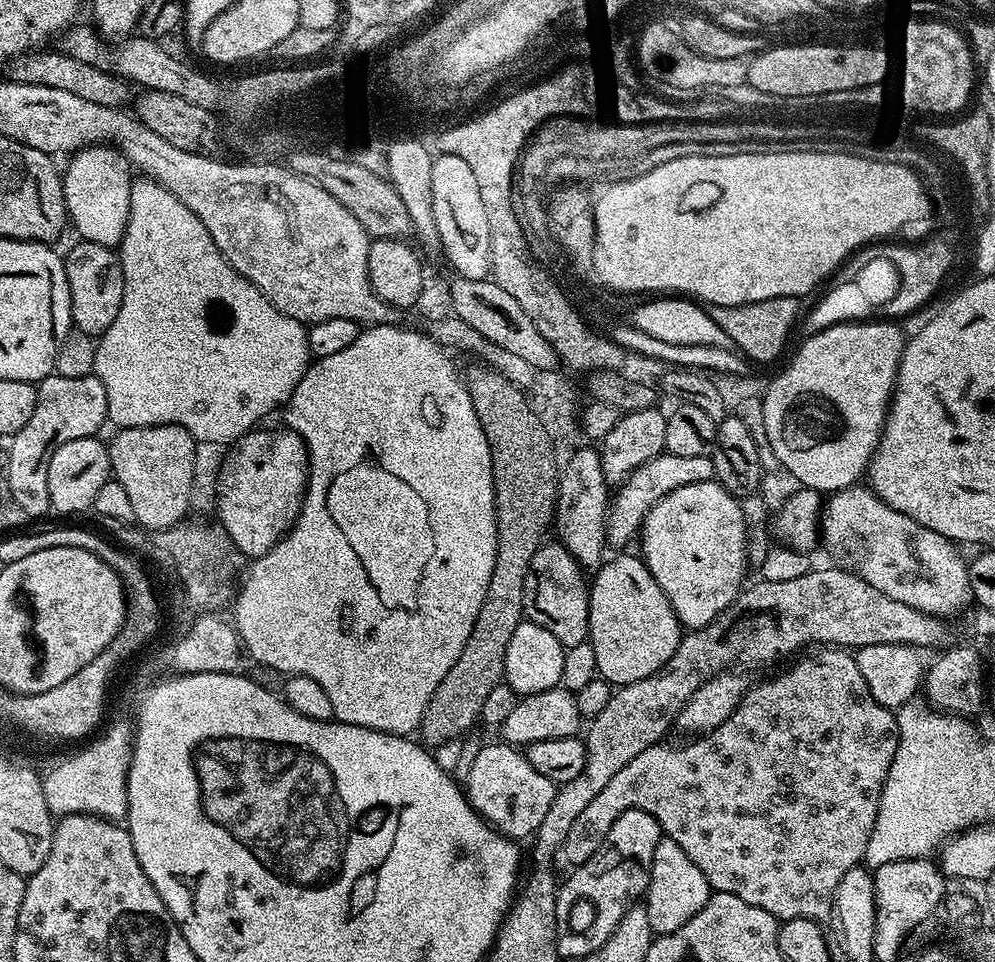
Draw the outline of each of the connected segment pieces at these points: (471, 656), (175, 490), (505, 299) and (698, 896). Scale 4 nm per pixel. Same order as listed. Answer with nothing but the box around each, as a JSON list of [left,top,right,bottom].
[[418,362,558,746],[108,424,197,531],[451,276,558,369],[646,838,710,934]]

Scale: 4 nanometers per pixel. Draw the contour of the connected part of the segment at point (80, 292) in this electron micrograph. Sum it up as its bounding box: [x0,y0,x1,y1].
[64,240,124,338]

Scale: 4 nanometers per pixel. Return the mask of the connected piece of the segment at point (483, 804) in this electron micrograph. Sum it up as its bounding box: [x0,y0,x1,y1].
[466,742,557,838]

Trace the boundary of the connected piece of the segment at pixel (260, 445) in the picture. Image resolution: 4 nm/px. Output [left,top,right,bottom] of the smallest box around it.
[215,426,308,558]

